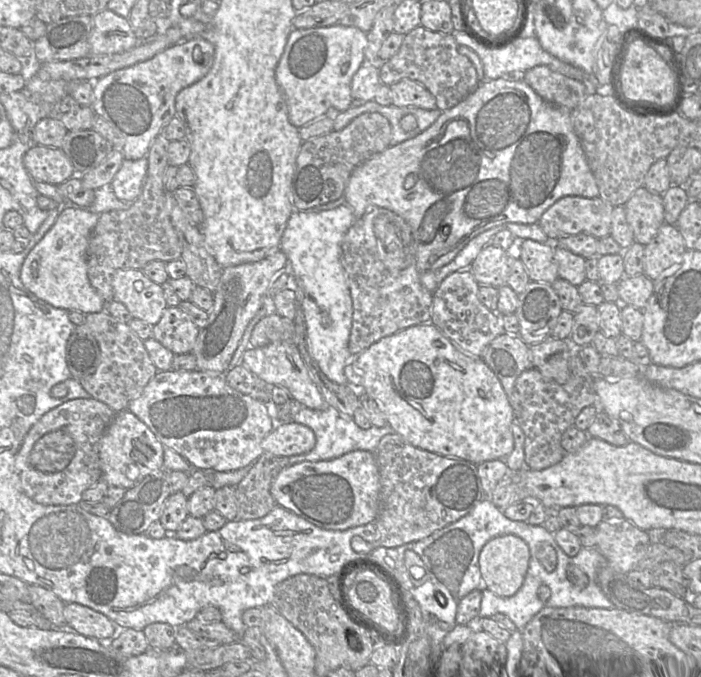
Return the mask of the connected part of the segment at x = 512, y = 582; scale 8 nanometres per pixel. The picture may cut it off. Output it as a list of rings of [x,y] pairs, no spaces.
[[[506,535],[493,538],[479,556],[482,588],[501,598],[512,597],[524,583],[529,562],[529,547],[520,537]]]

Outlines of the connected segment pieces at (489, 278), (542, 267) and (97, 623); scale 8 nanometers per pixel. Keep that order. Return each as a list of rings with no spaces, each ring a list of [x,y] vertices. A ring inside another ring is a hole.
[[[486,245],[468,268],[480,285],[508,285],[509,256],[501,247]]]
[[[525,239],[521,246],[520,259],[530,281],[553,283],[559,277],[554,249],[546,244]]]
[[[67,603],[64,617],[68,629],[97,640],[110,640],[117,632],[116,625],[104,614],[78,603]]]

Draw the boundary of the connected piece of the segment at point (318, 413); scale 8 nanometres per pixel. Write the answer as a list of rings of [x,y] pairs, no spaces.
[[[327,406],[322,410],[303,407],[292,418],[292,421],[311,428],[316,436],[316,445],[306,454],[290,456],[290,464],[304,461],[330,460],[355,450],[365,450],[374,453],[384,436],[396,433],[390,425],[384,427],[372,426],[370,429],[362,429],[354,422],[353,417],[343,414],[332,406]]]

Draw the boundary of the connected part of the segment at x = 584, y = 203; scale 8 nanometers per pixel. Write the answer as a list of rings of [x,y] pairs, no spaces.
[[[565,196],[548,208],[539,226],[552,239],[585,233],[597,239],[609,236],[614,206],[597,198]]]

